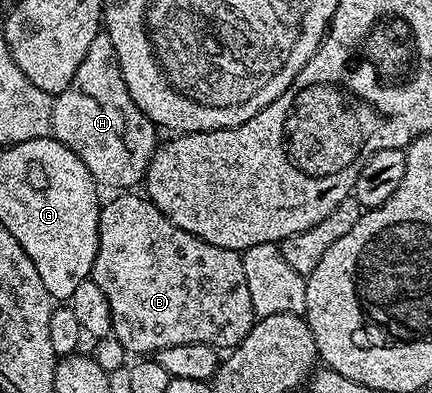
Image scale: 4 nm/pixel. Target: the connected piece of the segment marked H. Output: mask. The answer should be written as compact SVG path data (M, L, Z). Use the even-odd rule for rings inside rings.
M100 31L90 42L90 50L86 50L86 58L82 58L82 66L74 70L74 78L65 92L60 93L52 102L52 130L51 135L62 146L66 146L86 162L86 170L90 170L101 189L132 190L143 181L152 156L158 147L158 129L130 98L126 90L126 82L122 78L122 70L118 66L118 58L114 50L114 42L110 42L107 32Z

